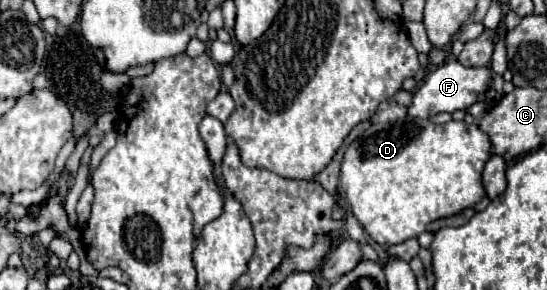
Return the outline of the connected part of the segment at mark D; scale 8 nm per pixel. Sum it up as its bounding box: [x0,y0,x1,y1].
[340,120,490,244]

